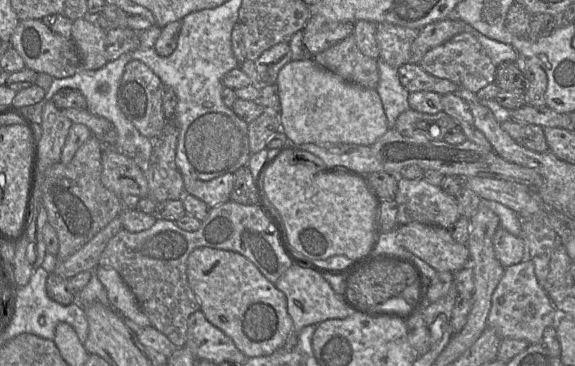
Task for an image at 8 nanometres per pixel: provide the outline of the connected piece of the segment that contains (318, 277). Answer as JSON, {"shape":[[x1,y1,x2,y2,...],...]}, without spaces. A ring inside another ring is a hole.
{"shape":[[292,264,274,285,285,294,287,311,295,332,301,332,308,325,318,325,326,320,345,319,353,313,332,290,322,274,311,269]]}

